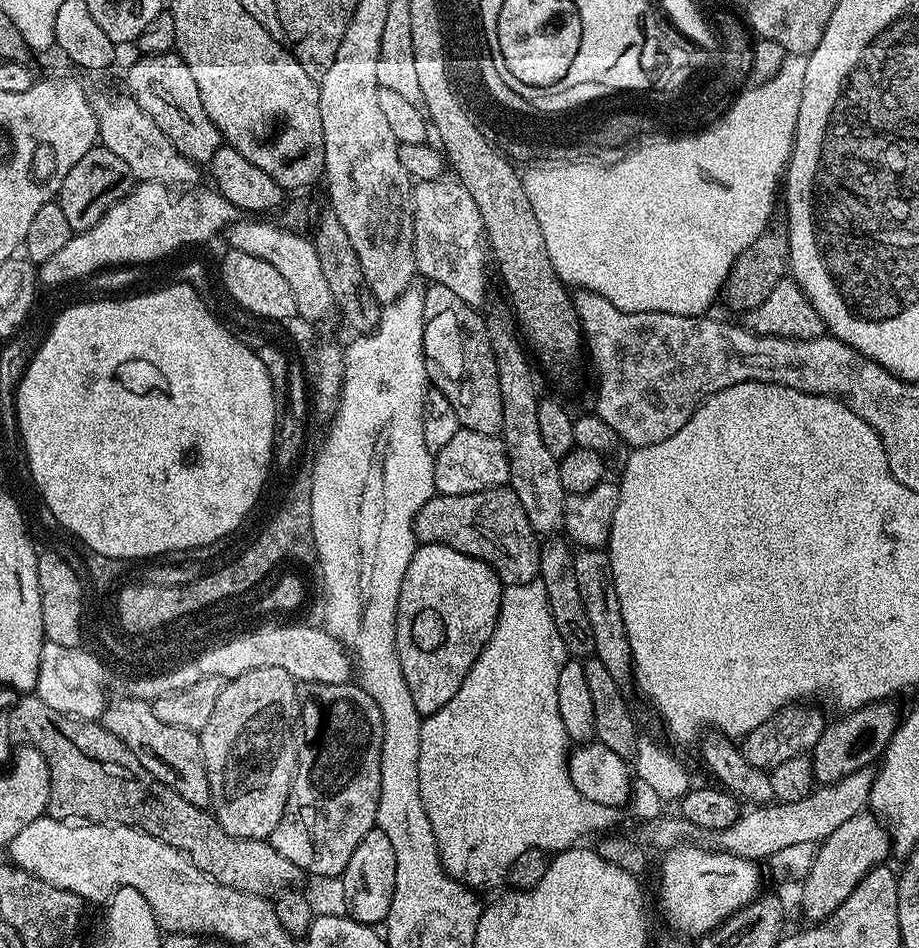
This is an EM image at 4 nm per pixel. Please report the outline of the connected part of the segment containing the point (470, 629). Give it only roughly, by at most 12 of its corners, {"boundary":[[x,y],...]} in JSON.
{"boundary":[[420,544],[396,649],[421,717],[450,702],[500,617],[486,562]]}

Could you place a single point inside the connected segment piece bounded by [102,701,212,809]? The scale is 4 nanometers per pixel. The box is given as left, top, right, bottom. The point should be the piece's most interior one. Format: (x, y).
(174, 756)

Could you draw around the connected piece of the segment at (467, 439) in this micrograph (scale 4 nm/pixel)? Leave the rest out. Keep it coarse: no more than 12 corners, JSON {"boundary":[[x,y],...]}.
{"boundary":[[462,428],[434,453],[442,496],[509,483],[499,435]]}

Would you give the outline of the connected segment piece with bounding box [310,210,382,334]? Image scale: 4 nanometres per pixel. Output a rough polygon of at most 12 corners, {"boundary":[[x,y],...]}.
{"boundary":[[330,210],[310,239],[356,334],[382,322],[358,253]]}

